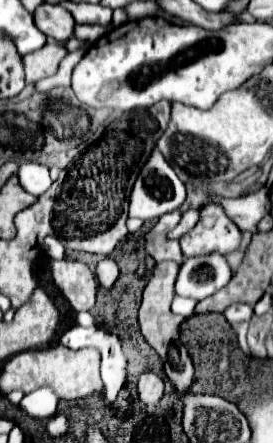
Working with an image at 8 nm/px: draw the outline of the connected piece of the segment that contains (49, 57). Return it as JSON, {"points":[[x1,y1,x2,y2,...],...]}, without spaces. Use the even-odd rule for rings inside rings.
{"points":[[45,44,43,48,23,56,25,66,25,82,37,84,39,80,53,76,57,72,59,62,65,58,67,50,63,44]]}

